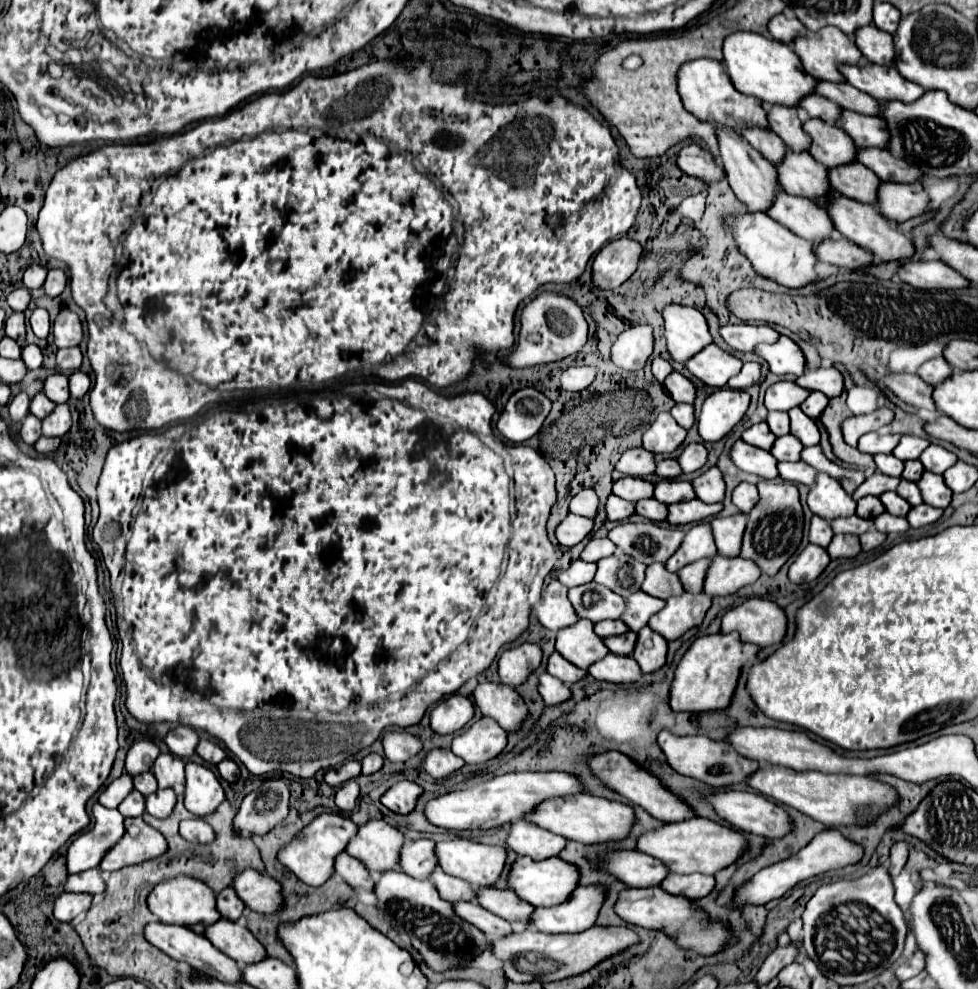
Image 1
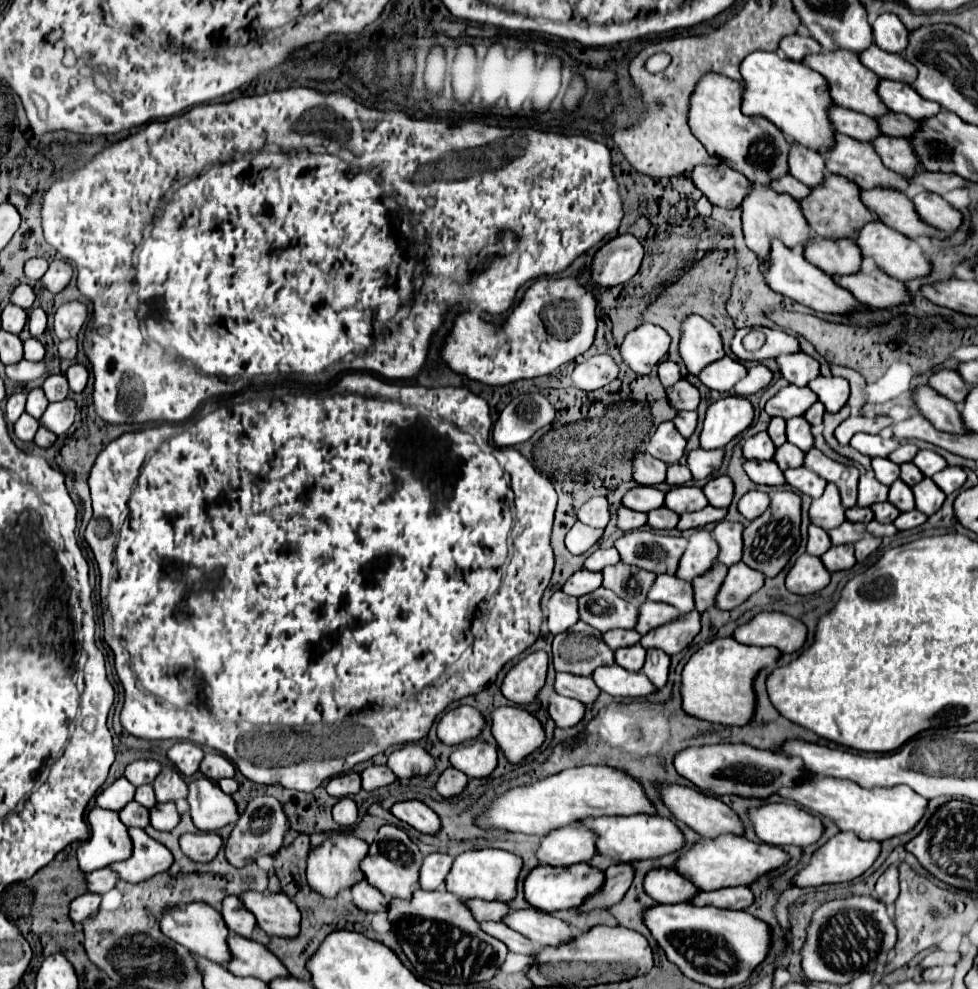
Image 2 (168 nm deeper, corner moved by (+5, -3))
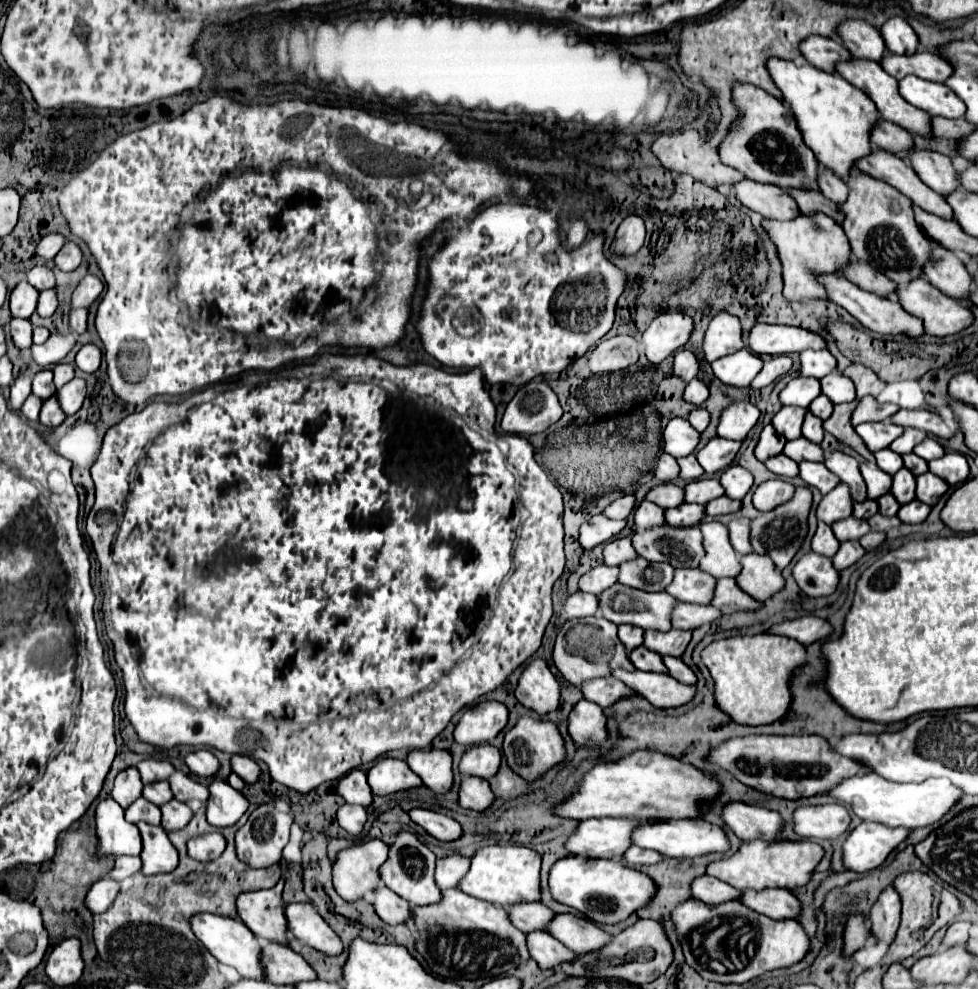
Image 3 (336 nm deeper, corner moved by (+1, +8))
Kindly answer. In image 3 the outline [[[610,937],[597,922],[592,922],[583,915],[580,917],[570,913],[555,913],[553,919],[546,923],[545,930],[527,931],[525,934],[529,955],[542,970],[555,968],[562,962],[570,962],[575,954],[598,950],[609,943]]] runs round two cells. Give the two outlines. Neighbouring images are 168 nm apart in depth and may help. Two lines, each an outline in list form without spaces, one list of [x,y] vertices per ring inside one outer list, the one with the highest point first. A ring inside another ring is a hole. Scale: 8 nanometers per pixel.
[[[555,913],[553,919],[546,923],[545,930],[574,954],[598,950],[609,943],[611,937],[597,922],[570,913]]]
[[[546,930],[527,931],[525,938],[531,959],[534,959],[542,970],[555,968],[575,957],[570,948],[554,939]]]

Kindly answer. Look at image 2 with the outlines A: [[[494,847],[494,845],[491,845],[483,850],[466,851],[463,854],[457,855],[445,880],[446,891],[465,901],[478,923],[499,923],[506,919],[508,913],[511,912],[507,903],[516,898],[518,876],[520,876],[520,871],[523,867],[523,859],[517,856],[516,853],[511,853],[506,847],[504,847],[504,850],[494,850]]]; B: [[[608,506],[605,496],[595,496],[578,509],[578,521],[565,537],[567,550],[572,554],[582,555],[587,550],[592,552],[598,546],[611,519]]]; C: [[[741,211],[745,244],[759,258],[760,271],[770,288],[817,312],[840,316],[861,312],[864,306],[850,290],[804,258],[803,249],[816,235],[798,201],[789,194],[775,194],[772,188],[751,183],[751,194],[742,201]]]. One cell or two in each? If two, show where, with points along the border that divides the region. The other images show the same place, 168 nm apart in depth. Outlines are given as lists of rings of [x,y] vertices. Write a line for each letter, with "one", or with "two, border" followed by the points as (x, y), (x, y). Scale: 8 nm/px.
A: two, border (464, 900), (479, 898), (506, 903)
B: two, border (578, 521), (591, 526), (603, 529)
C: two, border (802, 249), (788, 248), (779, 240), (773, 240), (768, 262), (760, 264)

